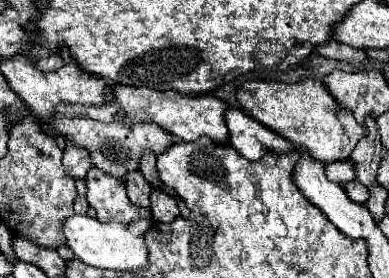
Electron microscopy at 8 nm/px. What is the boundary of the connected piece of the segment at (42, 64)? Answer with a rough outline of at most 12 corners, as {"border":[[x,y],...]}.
{"border":[[50,55],[36,63],[40,71],[56,71],[64,65],[60,55]]}

